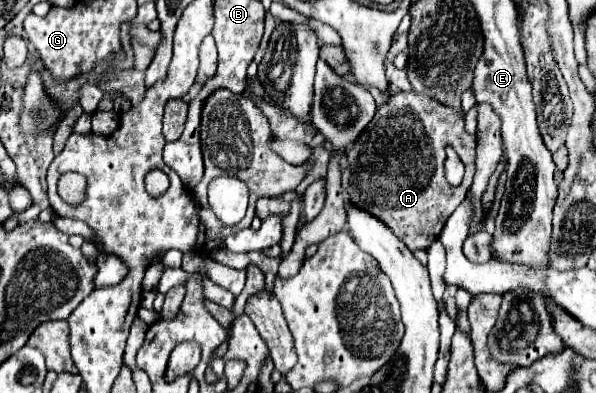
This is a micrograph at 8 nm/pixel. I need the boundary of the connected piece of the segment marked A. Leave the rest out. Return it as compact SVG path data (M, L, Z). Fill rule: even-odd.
M400 91L378 107L364 135L348 147L342 189L348 203L364 207L394 231L410 251L428 249L438 239L446 219L464 201L476 159L476 139L464 131L464 113L444 107L426 95ZM446 145L452 145L466 165L464 181L452 187L444 177Z

